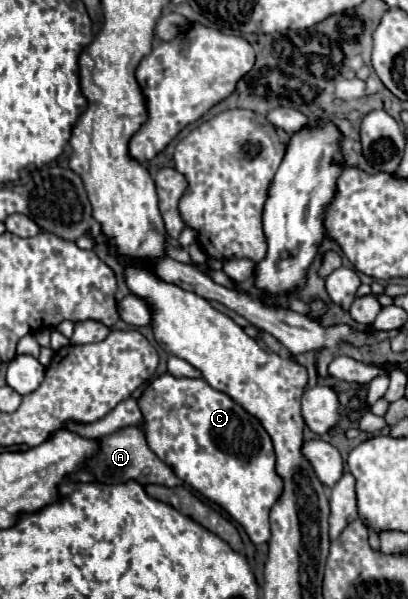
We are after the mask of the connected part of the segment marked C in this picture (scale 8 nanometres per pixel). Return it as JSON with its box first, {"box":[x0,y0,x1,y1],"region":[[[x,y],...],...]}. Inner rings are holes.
{"box":[139,371,281,543],"region":[[[169,371],[155,377],[139,397],[139,409],[143,413],[143,431],[151,451],[169,465],[179,479],[191,485],[209,501],[221,505],[237,523],[243,525],[249,539],[257,543],[269,541],[269,509],[281,495],[281,479],[275,473],[275,451],[271,437],[241,405],[229,395],[215,391],[205,379],[173,377]]]}

